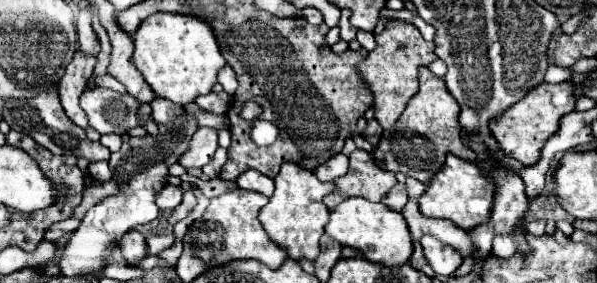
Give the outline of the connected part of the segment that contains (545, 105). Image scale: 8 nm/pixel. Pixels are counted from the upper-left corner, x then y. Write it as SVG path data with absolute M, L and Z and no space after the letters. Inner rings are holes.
M571 82L539 84L533 90L529 90L523 100L519 100L503 114L493 118L489 130L505 154L519 160L523 166L533 166L539 160L541 148L547 142L547 138L559 128L561 116L573 112L573 108L575 108L575 96Z

